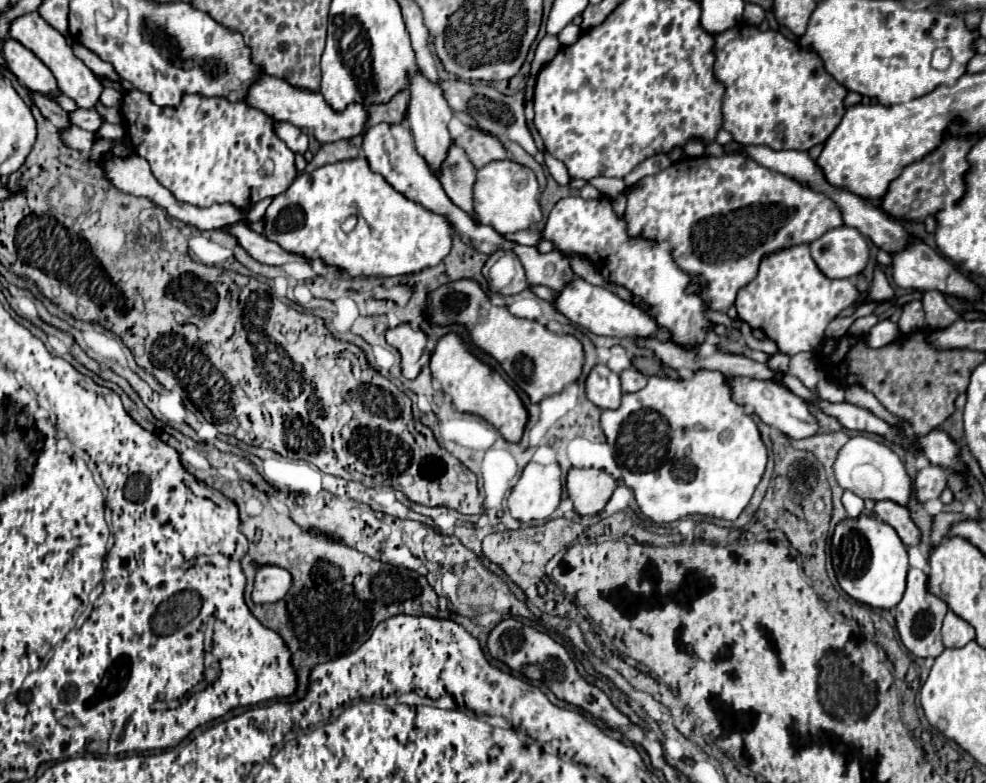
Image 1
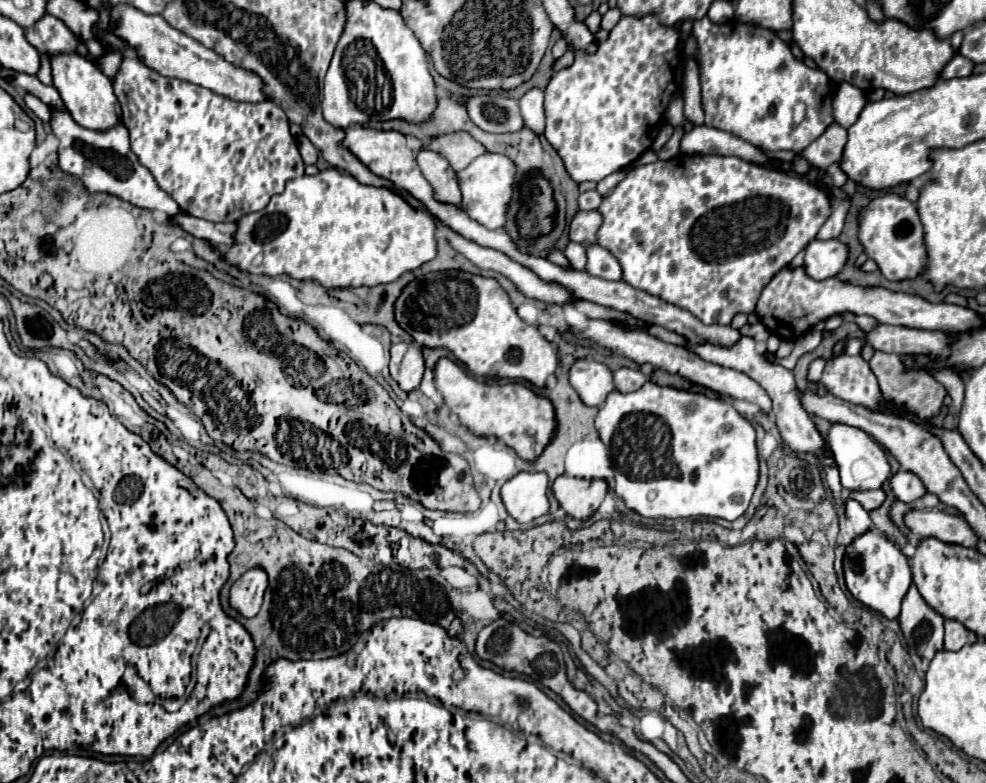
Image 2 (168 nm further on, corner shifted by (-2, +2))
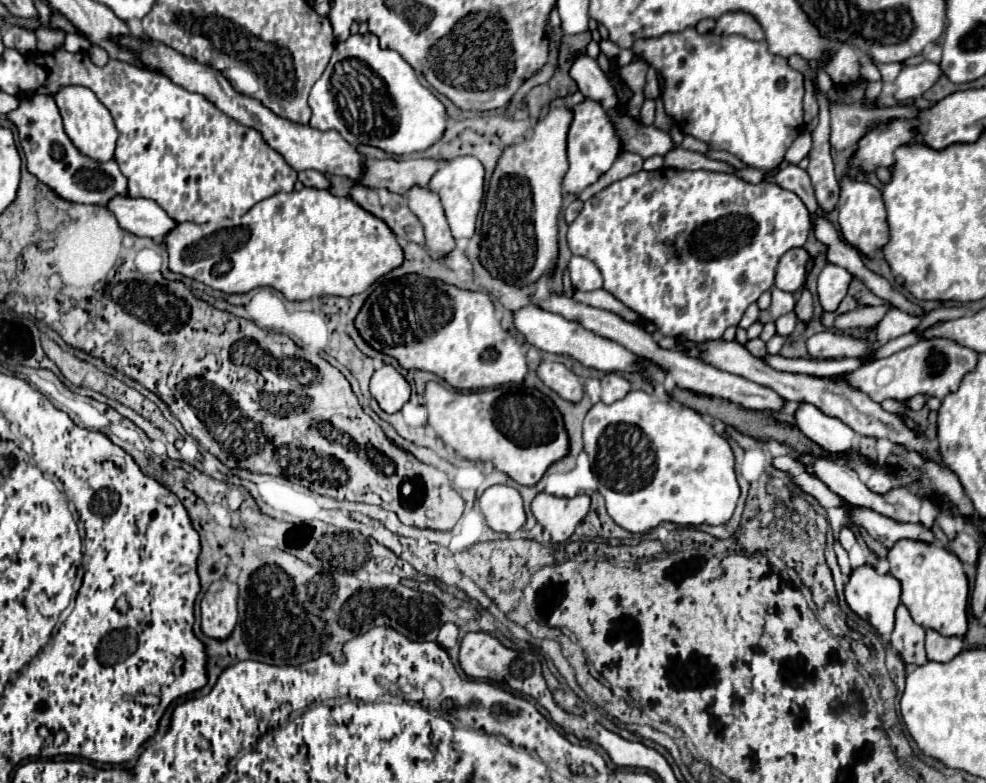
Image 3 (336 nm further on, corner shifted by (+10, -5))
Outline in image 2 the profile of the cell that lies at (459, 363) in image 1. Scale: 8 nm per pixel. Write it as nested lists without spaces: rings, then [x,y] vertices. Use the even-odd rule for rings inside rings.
[[[441,357],[433,369],[435,387],[443,395],[449,411],[475,435],[495,435],[513,447],[519,457],[533,461],[541,455],[555,431],[555,413],[545,397],[537,397],[529,387],[517,382],[490,384],[471,377],[449,357]]]

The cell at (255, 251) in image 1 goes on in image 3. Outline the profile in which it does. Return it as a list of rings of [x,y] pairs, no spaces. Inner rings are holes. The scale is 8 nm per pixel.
[[[113,196],[105,206],[115,214],[119,226],[135,236],[159,242],[175,226],[175,220],[171,220],[153,200],[147,198]]]

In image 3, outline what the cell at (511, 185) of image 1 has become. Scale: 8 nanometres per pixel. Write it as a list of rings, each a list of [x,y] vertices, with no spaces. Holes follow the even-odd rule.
[[[459,156],[443,162],[435,176],[429,180],[427,188],[439,194],[453,238],[471,238],[475,234],[475,222],[483,200],[483,182],[485,182],[483,164],[473,156]]]

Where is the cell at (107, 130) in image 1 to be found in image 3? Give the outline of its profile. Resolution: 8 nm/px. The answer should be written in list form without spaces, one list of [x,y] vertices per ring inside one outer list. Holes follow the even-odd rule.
[[[27,96],[19,102],[15,112],[5,114],[5,118],[17,126],[19,142],[27,158],[27,170],[47,184],[55,196],[69,202],[99,206],[105,206],[115,194],[127,196],[127,178],[121,174],[115,160],[99,164],[73,146],[63,130],[63,118],[51,96]]]

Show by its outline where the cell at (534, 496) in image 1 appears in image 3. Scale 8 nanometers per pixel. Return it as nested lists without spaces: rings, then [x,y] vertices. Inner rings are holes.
[[[491,486],[479,498],[487,524],[495,532],[513,534],[525,524],[525,510],[519,492],[511,486]]]

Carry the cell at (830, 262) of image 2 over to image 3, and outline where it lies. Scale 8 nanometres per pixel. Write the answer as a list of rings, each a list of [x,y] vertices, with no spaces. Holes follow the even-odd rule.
[[[803,248],[785,252],[775,268],[775,286],[783,292],[795,292],[805,282],[805,264],[811,256]]]

